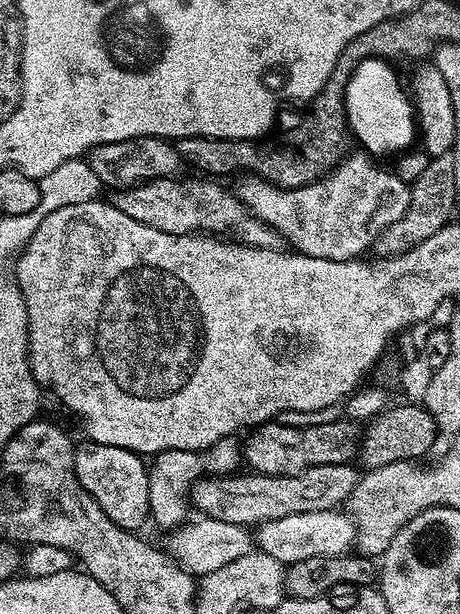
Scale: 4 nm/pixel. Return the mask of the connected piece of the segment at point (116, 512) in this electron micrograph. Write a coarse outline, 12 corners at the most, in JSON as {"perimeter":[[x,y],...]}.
{"perimeter":[[86,442],[75,473],[116,527],[150,522],[149,469],[126,447]]}

